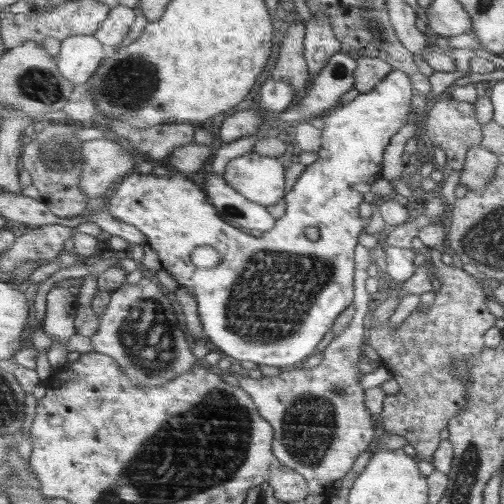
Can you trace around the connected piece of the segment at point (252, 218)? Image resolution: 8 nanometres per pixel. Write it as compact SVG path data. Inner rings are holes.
M215 173L205 176L207 198L215 205L220 218L228 218L232 226L244 230L261 230L264 233L275 225L277 219L267 209L240 194L235 187Z

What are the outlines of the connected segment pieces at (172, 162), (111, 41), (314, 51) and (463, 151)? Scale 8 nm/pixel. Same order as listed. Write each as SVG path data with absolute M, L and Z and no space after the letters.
M192 142L173 150L169 155L167 166L182 175L198 174L204 168L210 154L212 154L210 146Z
M118 5L111 9L100 28L93 36L104 45L105 48L112 49L120 45L130 32L130 25L134 22L135 15L133 9L128 6Z
M322 11L312 15L310 20L305 22L305 26L303 55L308 72L314 77L326 66L329 58L341 50L342 44L332 31L330 17Z
M447 96L436 99L434 106L428 110L427 115L423 115L422 130L420 138L428 146L436 144L444 150L446 155L446 166L449 171L459 171L463 169L464 161L467 158L468 149L478 146L483 141L483 128L476 120L476 110L473 103L460 102Z

